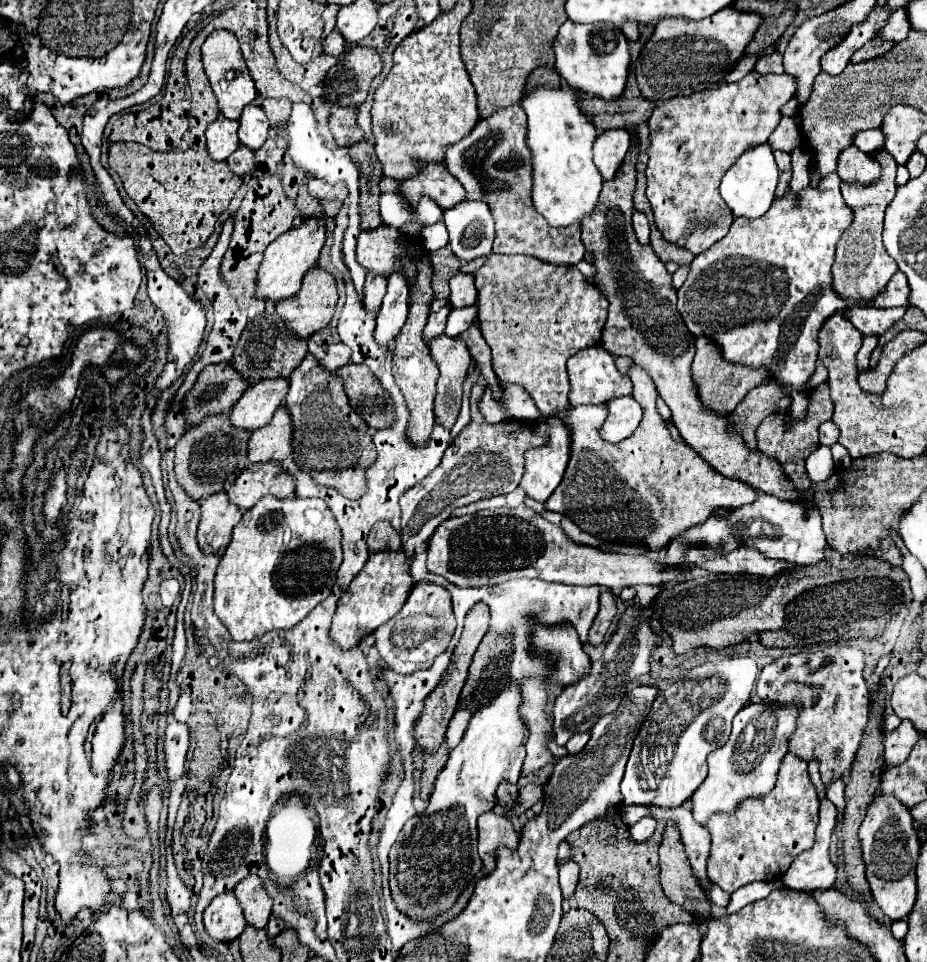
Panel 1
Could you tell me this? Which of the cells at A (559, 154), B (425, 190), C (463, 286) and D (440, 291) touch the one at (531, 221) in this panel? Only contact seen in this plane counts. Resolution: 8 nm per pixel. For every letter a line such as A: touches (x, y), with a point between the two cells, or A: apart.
A: touches (532, 178)
B: touches (456, 179)
C: apart
D: apart

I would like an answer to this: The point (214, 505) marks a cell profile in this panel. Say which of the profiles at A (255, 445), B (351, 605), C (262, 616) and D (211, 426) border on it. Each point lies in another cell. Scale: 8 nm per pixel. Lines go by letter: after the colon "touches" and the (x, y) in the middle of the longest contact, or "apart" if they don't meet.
A: apart
B: apart
C: touches (232, 533)
D: touches (213, 493)

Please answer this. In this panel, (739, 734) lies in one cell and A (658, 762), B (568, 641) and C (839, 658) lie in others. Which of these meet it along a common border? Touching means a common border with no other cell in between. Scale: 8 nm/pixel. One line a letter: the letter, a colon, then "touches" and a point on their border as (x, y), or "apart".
A: touches (718, 748)
B: apart
C: touches (798, 716)

